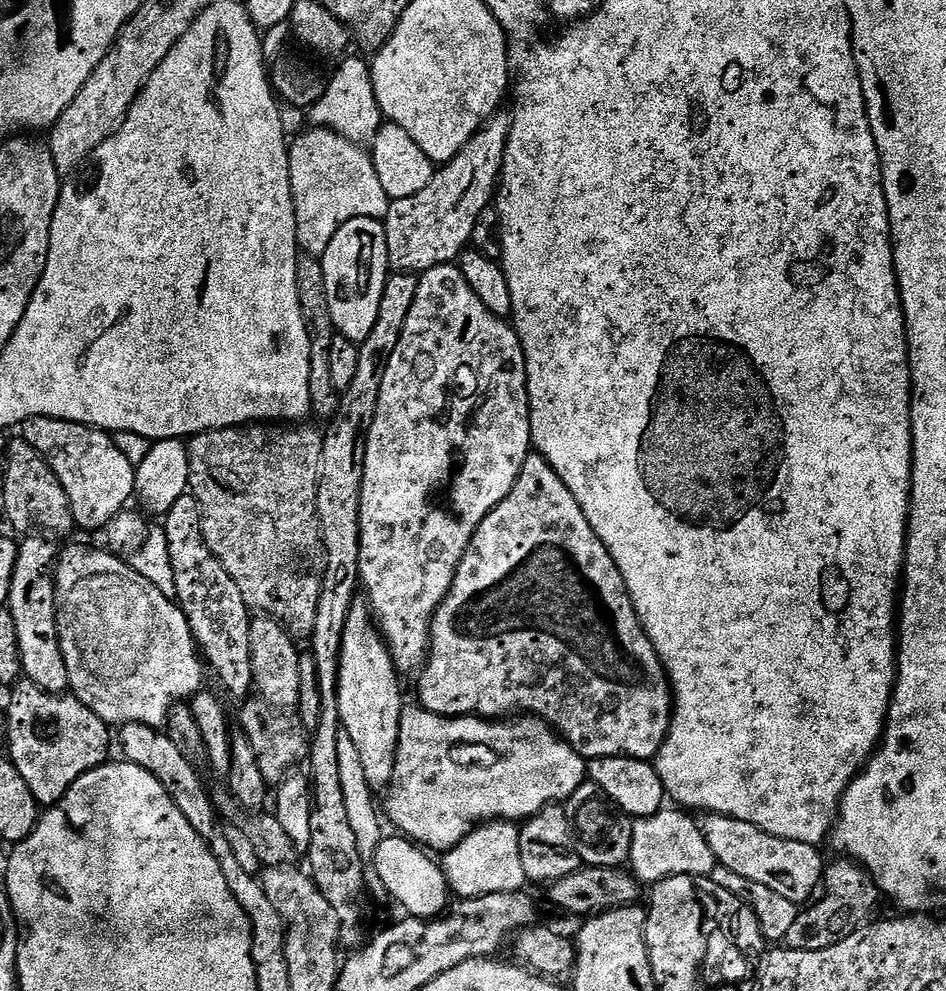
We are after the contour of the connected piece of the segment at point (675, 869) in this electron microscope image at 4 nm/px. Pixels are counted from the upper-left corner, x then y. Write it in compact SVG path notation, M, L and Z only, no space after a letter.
M662 810L653 816L637 819L632 825L630 868L636 879L651 886L671 876L711 877L718 865L714 850L710 850L699 823L695 819L692 821L687 811L668 811Z

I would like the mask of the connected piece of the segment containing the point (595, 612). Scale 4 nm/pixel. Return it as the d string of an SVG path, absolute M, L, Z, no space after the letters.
M529 454L520 471L514 490L478 526L472 535L470 546L456 568L454 582L446 598L432 616L432 630L428 637L428 658L424 662L420 679L419 707L439 716L483 716L485 718L508 718L513 714L531 714L538 720L551 724L560 739L565 740L585 761L607 756L629 756L635 760L651 761L665 747L668 727L672 725L674 697L668 683L668 671L654 650L646 630L640 625L638 614L632 605L626 582L602 538L594 534L582 506L570 494L566 482L558 478L554 466L539 454Z

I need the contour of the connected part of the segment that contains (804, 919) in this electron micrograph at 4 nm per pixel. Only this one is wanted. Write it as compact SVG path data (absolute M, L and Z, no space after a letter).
M836 859L840 860L833 864L831 861L825 867L818 899L809 903L798 918L794 918L794 926L790 926L790 934L786 934L783 941L787 947L794 950L826 950L826 946L834 946L834 942L842 942L842 938L850 938L854 930L863 928L871 917L868 915L875 910L876 899L881 899L882 893L872 876L854 860Z

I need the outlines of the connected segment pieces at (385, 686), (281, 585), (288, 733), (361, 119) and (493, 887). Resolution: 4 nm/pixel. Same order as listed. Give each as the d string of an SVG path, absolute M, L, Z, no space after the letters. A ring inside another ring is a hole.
M357 602L352 605L350 614L346 618L346 630L342 634L342 658L340 659L340 673L338 674L338 710L342 730L350 734L358 755L362 761L362 771L366 773L366 782L370 782L373 793L380 794L387 789L393 778L396 751L400 745L400 719L406 707L404 696L400 693L401 673L396 671L396 663L380 629L374 623L374 617L369 605Z
M253 422L247 426L212 428L208 432L200 432L191 437L186 445L189 454L188 487L191 495L195 496L204 519L202 530L206 546L210 546L210 550L216 555L218 562L222 562L222 566L226 566L226 574L230 574L230 578L234 578L238 590L242 590L242 598L248 609L253 613L277 620L293 638L301 638L300 636L308 638L311 637L314 630L314 618L318 618L318 598L322 594L322 578L326 570L324 534L320 531L320 519L316 509L324 438L319 431L316 433L312 428L300 427L304 426L285 426L280 422Z
M248 698L239 705L239 731L250 738L250 746L258 754L258 770L262 770L262 778L270 786L278 786L284 779L293 775L296 768L305 763L308 758L310 731L303 725L300 717L291 711L275 708L259 698Z
M344 58L333 74L332 80L327 81L322 98L307 109L306 116L315 127L330 128L333 132L342 134L347 140L364 146L376 139L380 132L382 117L380 104L372 85L372 70L369 61L348 60ZM313 120L313 121L312 121Z
M489 821L473 829L466 838L442 858L449 889L461 899L492 893L519 892L529 883L522 870L519 827L511 821Z

